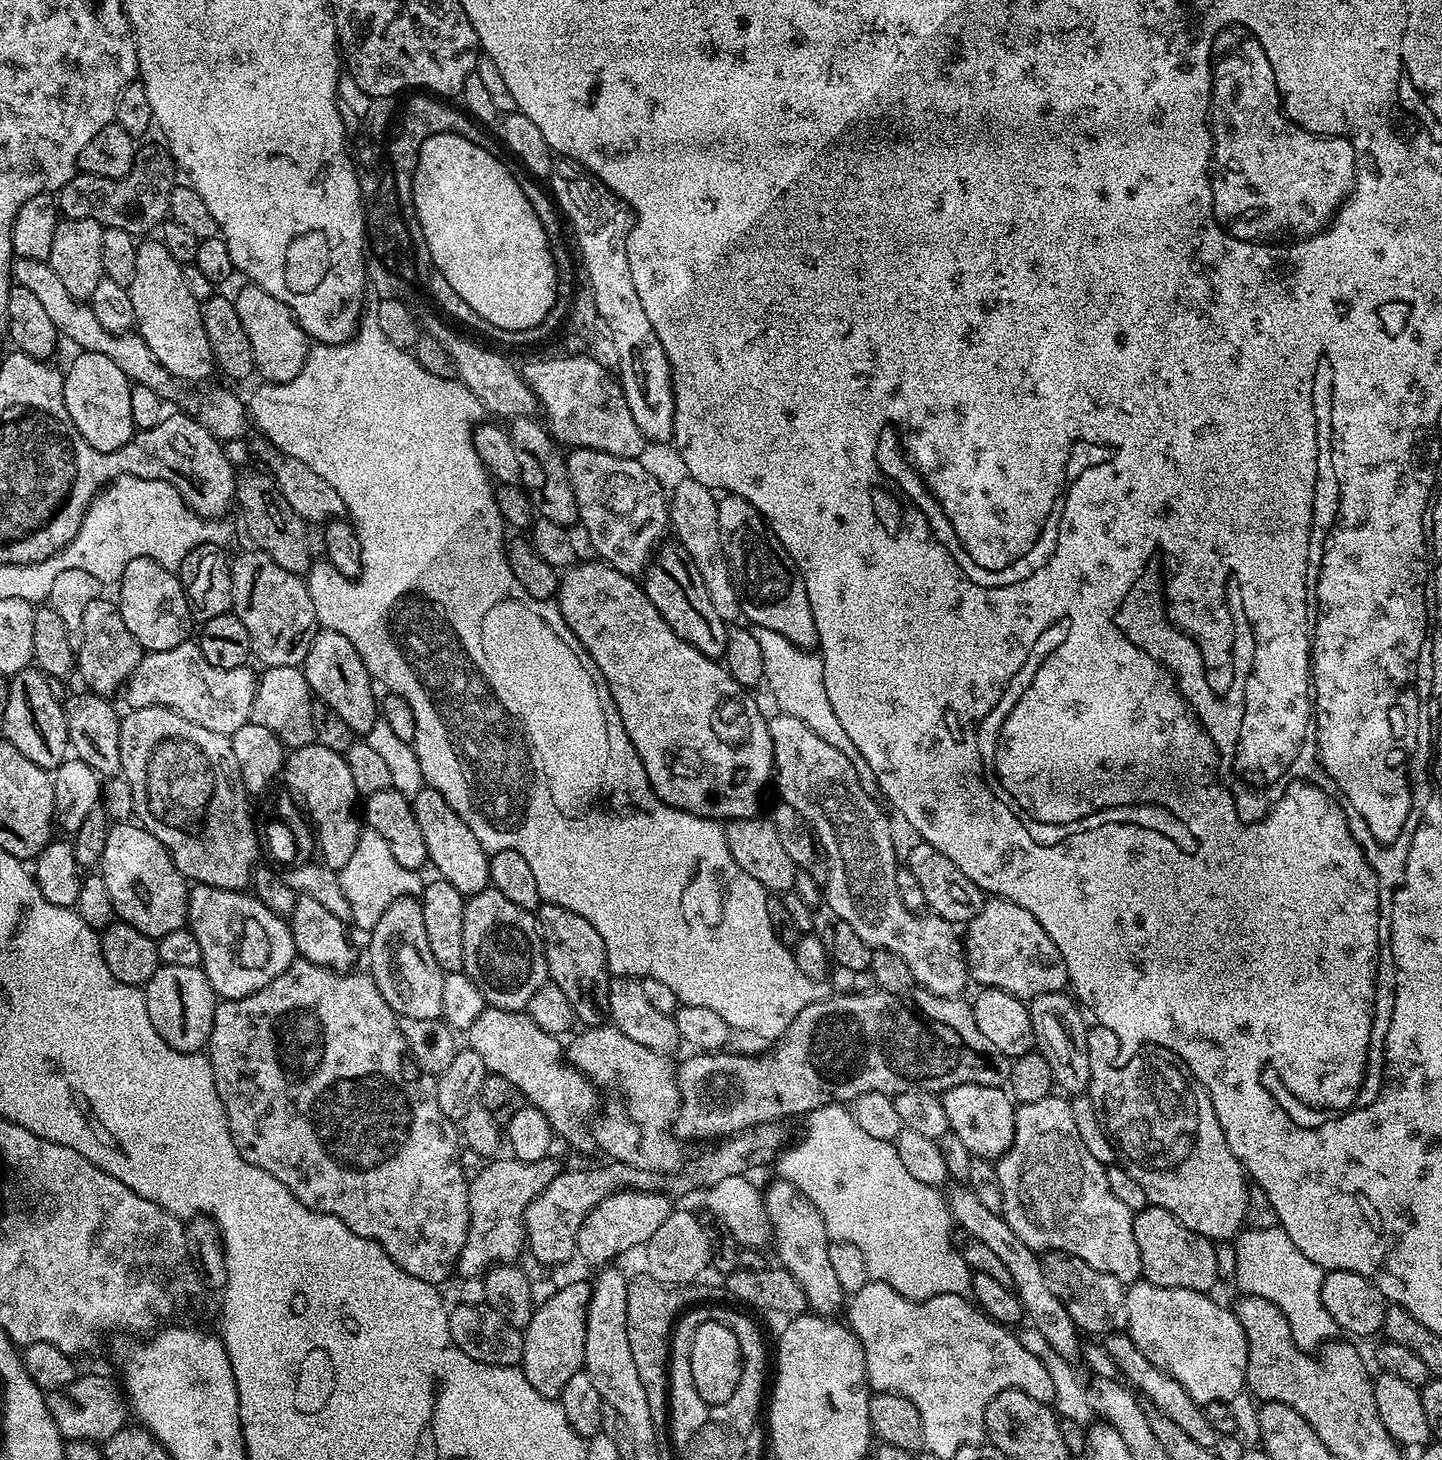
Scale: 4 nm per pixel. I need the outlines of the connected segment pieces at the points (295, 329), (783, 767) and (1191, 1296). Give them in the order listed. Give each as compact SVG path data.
M251 282L245 285L234 296L234 303L242 327L250 337L250 350L254 350L254 366L258 376L261 376L259 379L270 384L285 384L290 382L290 378L298 378L298 373L302 371L308 357L308 335L302 330L292 311L282 302L278 302L274 294L266 294L266 290Z
M776 714L768 720L768 729L772 739L772 762L774 765L774 788L780 791L779 799L785 804L794 806L806 823L812 825L828 859L828 904L832 907L833 917L846 922L875 950L890 950L898 954L898 958L906 958L906 966L910 966L910 974L914 974L916 984L923 991L933 992L939 996L959 997L960 992L970 984L968 974L968 958L964 955L964 941L957 925L951 924L940 916L921 914L919 911L907 909L898 896L895 882L896 844L892 841L892 824L888 816L876 805L877 797L867 792L860 785L857 765L850 762L834 746L822 742L810 726L798 722L798 718L790 718Z
M1141 1278L1129 1284L1125 1294L1125 1312L1128 1319L1129 1338L1146 1354L1158 1370L1166 1370L1174 1382L1182 1382L1186 1394L1201 1406L1210 1402L1231 1402L1239 1392L1245 1391L1248 1366L1242 1326L1236 1323L1236 1313L1231 1307L1223 1308L1211 1295L1194 1290L1169 1290L1166 1286L1154 1286Z

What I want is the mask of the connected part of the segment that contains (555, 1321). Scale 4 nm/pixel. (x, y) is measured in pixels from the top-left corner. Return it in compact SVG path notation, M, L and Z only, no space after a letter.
M587 1281L562 1284L548 1300L535 1307L530 1322L522 1330L524 1345L519 1367L538 1394L559 1398L566 1382L583 1369L590 1292Z

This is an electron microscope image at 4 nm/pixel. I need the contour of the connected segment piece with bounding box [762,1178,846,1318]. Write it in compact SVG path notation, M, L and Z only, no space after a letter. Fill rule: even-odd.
M779 1178L767 1189L763 1189L765 1214L771 1228L771 1239L776 1244L776 1256L779 1267L787 1270L802 1286L808 1299L809 1309L815 1315L825 1318L835 1317L836 1311L843 1309L846 1304L846 1293L840 1288L838 1277L830 1264L830 1241L828 1231L822 1222L822 1214L794 1187L788 1180Z

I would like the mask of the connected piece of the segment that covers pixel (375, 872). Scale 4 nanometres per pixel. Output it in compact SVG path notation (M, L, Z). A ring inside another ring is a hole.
M365 827L358 838L358 846L354 850L350 862L338 869L342 892L350 902L351 923L357 924L364 934L372 931L375 923L386 913L386 908L396 899L404 896L415 897L421 891L421 873L411 868L398 866L390 845L378 830Z

